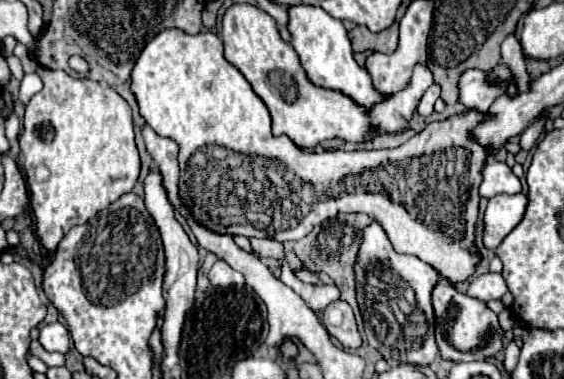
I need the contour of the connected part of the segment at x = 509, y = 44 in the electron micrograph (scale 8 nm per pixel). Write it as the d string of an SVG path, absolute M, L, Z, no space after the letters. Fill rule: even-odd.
M515 33L507 35L507 39L503 41L501 45L501 61L509 65L509 69L517 75L517 85L519 89L525 93L529 91L529 73L527 73L527 67L525 67L525 61L523 61L523 55L521 55L521 45L515 37Z

